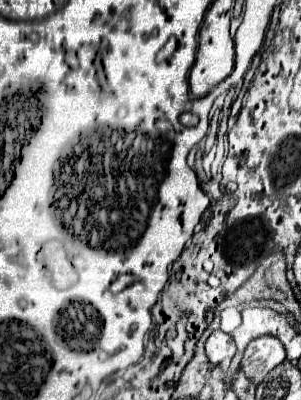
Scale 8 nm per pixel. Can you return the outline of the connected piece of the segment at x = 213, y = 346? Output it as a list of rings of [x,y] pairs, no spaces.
[[[213,331],[205,343],[207,359],[213,365],[219,365],[223,359],[231,359],[235,353],[235,341],[223,333],[223,331]]]

